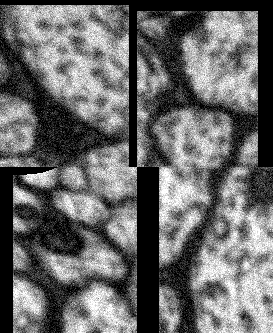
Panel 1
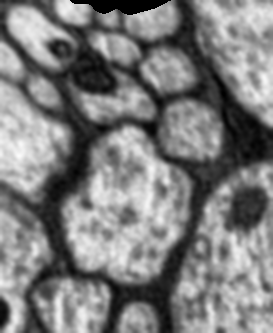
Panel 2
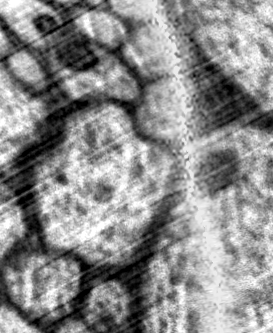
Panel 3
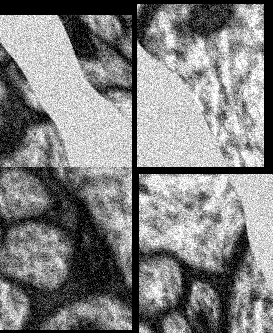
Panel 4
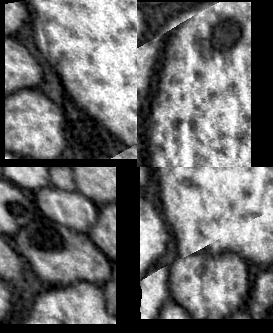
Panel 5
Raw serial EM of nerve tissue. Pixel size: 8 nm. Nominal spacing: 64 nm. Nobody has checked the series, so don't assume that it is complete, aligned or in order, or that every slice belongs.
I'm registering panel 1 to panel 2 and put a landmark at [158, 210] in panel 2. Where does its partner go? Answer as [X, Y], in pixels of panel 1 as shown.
[176, 195]

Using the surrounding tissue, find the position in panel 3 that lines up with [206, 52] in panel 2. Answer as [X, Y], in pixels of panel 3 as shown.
[182, 10]

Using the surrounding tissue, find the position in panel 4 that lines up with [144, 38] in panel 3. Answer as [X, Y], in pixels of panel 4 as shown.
[7, 178]

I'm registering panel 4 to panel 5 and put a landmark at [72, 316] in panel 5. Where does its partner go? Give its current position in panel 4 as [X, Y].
[57, 150]

